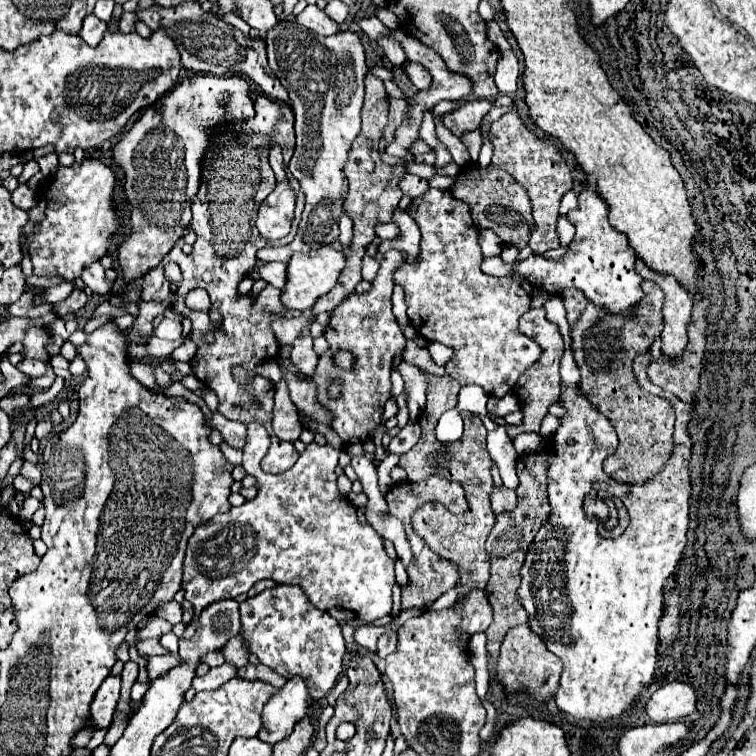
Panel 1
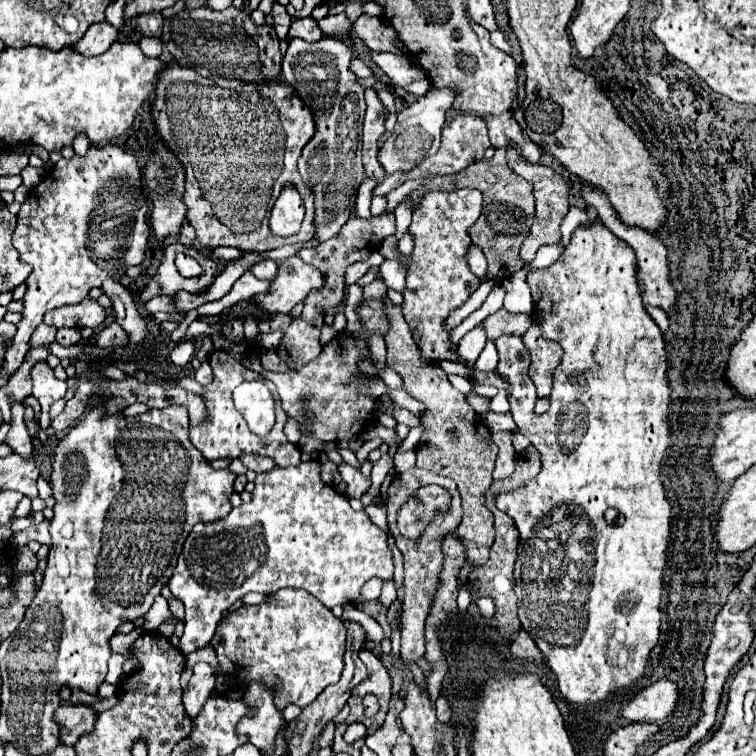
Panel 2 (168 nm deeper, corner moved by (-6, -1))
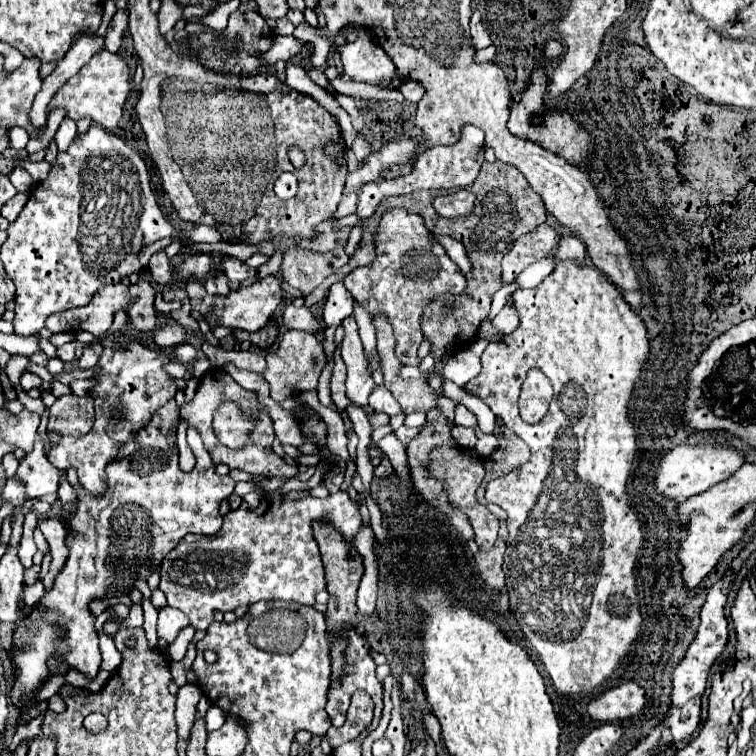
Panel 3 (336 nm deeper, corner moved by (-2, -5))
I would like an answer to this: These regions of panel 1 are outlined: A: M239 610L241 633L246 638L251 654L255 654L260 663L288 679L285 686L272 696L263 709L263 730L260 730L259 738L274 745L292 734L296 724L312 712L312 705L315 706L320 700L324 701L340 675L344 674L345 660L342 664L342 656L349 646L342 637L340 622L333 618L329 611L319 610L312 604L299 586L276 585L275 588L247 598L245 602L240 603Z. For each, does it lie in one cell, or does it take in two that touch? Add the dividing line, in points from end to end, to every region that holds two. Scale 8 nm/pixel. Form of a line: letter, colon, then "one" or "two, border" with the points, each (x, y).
A: two, border (288, 679), (292, 675), (298, 675), (305, 682), (309, 694), (316, 702)

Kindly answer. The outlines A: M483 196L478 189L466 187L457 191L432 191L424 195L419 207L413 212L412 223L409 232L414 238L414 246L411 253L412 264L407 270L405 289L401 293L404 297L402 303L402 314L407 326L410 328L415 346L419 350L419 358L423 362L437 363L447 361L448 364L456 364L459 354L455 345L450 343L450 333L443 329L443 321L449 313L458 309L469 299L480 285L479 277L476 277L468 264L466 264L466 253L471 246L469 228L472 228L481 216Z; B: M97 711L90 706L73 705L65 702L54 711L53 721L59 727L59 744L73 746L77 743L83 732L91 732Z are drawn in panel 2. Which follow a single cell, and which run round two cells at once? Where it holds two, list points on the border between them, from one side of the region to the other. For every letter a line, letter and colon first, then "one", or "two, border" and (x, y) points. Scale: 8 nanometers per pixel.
A: one
B: one

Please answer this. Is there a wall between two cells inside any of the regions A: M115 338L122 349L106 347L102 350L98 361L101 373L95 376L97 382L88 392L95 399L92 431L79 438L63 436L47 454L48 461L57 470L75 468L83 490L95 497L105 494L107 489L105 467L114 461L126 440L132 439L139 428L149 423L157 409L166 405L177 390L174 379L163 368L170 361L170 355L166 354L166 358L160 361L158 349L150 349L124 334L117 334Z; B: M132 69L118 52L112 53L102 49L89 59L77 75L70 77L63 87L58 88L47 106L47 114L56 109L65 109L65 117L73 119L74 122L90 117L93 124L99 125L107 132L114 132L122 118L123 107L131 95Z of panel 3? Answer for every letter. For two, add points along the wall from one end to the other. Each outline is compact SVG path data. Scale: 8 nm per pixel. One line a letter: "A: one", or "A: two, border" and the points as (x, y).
A: one
B: one

